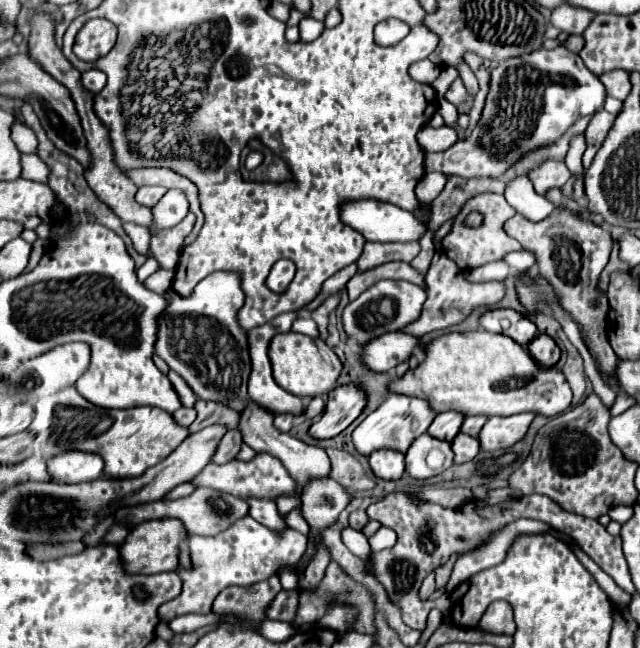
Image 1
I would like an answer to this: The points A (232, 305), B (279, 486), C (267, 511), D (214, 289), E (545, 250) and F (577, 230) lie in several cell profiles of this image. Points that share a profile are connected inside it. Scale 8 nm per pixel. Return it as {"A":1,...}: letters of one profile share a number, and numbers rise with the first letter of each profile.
{"A":1,"B":2,"C":3,"D":1,"E":4,"F":4}

